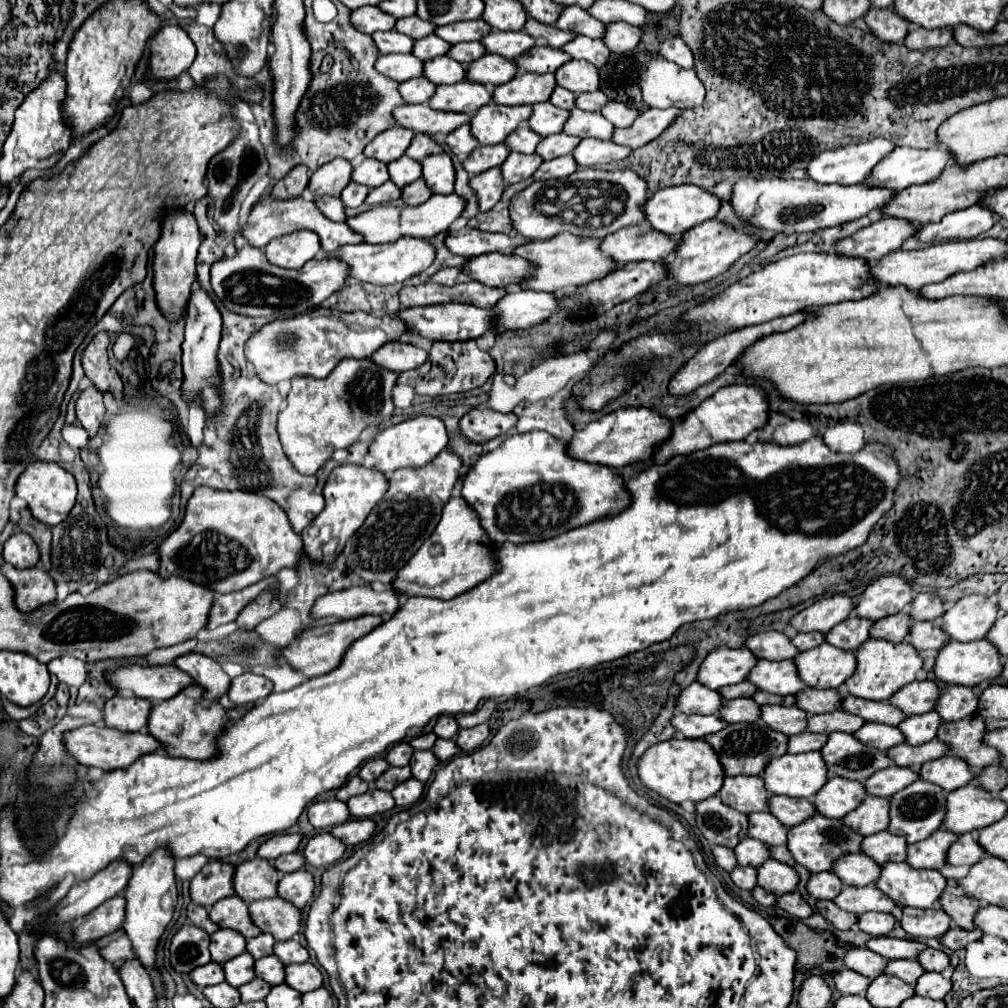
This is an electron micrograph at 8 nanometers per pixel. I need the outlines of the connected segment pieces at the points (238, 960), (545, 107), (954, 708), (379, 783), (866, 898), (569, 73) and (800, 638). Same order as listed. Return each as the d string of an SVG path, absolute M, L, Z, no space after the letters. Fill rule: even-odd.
M243 952L235 958L231 958L229 962L223 964L225 970L225 982L229 982L231 986L239 988L241 984L247 984L251 978L255 978L255 960L249 952Z
M543 102L543 104L533 106L533 114L527 124L537 134L549 136L549 134L557 134L563 130L567 116L569 116L569 110L561 110L561 108L555 108L551 102Z
M951 686L939 698L935 710L943 718L943 722L953 722L953 720L963 720L967 716L973 716L977 706L979 706L979 690L977 688Z
M405 766L405 768L389 768L383 776L379 776L375 780L375 786L379 790L393 790L397 784L401 784L401 782L405 782L409 778L411 778L411 768L409 766Z
M845 886L843 892L835 898L835 904L839 904L839 908L853 912L853 914L865 914L865 912L889 912L889 914L899 914L899 908L895 908L893 900L887 900L887 896L883 896L883 892L879 892L879 888L875 886L865 886L865 888L857 888L857 886Z
M571 60L563 64L563 68L555 72L555 78L559 86L575 94L599 90L599 70L585 60Z
M799 632L791 642L803 652L803 650L811 650L811 648L823 644L825 642L825 634L823 632L807 632L807 634Z

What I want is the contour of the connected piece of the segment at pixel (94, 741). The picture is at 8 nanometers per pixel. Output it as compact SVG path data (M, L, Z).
M93 724L63 732L63 740L61 742L63 742L65 750L73 758L77 758L79 764L95 766L95 768L101 768L105 772L117 770L117 768L127 768L139 756L149 754L149 752L153 752L153 750L157 750L161 746L153 736L143 734L143 732L121 732L121 730L111 730L111 728L97 728Z

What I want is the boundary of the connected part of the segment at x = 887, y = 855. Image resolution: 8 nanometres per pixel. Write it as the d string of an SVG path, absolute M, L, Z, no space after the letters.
M889 830L867 836L861 844L861 850L867 856L871 856L877 864L907 860L907 842L903 840L903 836L895 836Z

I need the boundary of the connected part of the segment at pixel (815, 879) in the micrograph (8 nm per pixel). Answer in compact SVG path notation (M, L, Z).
M819 872L819 874L811 874L811 880L807 884L807 890L813 898L817 900L829 900L835 898L843 888L843 882L839 880L839 876L835 876L835 872Z

